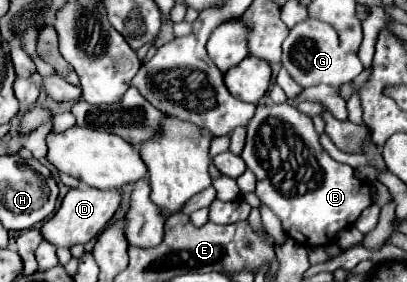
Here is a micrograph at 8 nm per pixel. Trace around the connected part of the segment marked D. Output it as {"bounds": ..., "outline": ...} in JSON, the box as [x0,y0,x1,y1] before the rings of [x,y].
{"bounds":[41,187,123,247],"outline":[[[93,187],[69,189],[69,193],[63,197],[57,213],[51,219],[47,219],[45,225],[41,227],[41,233],[47,241],[51,241],[57,247],[71,247],[75,243],[85,245],[87,241],[91,241],[93,237],[97,237],[103,231],[103,227],[109,223],[109,219],[119,209],[121,199],[123,199],[123,189],[109,189],[109,191],[101,191],[101,189],[93,189]]]}

